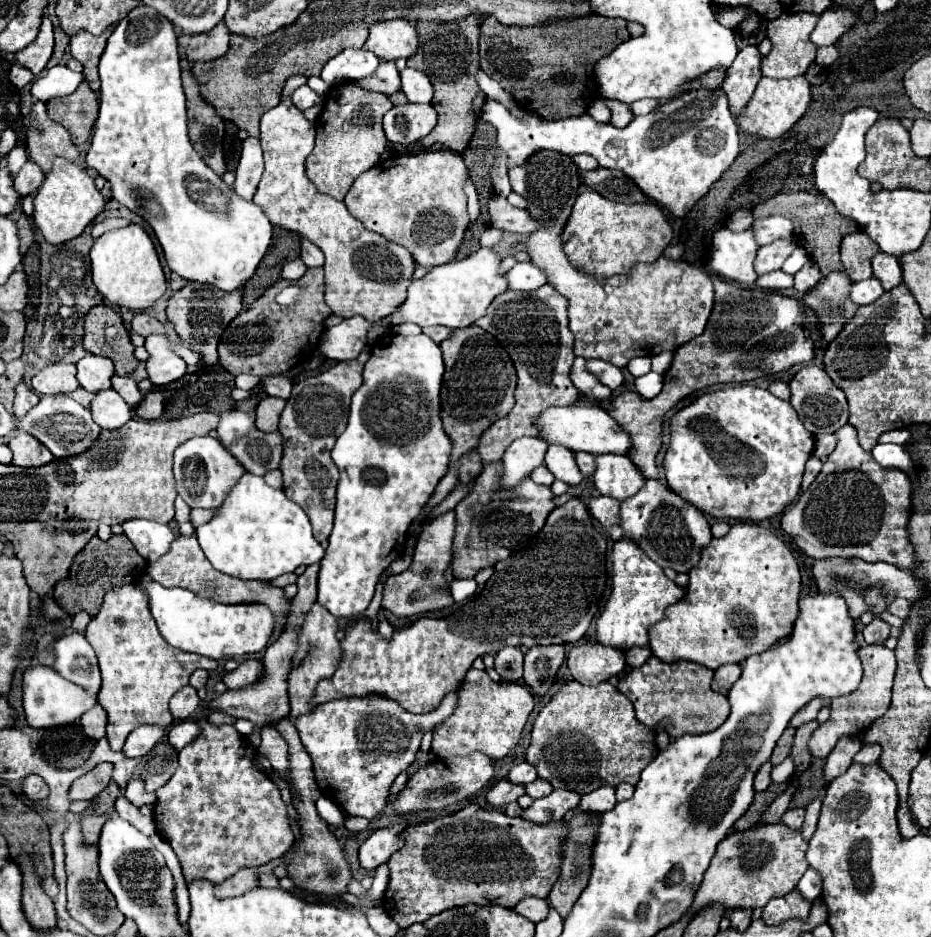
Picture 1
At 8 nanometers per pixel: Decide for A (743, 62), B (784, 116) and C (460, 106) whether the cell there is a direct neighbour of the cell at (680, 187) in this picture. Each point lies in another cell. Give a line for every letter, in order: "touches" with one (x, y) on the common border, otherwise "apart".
A: touches (728, 102)
B: touches (738, 125)
C: touches (482, 107)

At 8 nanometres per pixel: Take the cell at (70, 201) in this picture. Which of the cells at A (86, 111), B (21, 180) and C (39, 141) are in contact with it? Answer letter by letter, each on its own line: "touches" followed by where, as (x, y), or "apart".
A: apart
B: touches (40, 185)
C: touches (58, 157)

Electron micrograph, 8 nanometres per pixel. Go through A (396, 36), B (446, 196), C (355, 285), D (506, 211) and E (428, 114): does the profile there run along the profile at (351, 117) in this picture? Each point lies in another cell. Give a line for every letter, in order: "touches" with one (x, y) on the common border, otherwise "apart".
A: apart
B: touches (358, 176)
C: touches (309, 178)
D: apart
E: touches (382, 125)

